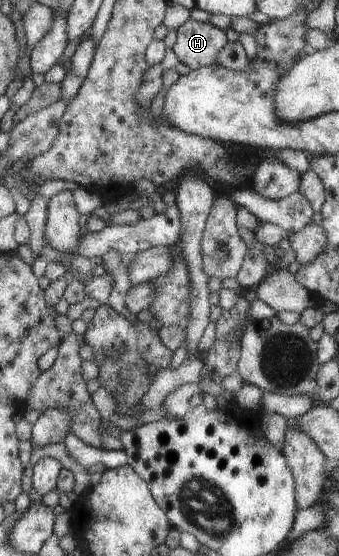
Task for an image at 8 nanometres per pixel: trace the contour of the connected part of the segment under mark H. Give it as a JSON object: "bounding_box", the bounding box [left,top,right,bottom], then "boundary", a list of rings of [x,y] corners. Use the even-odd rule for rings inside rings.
{"bounding_box":[173,19,228,70],"boundary":[[[192,19],[185,21],[177,27],[177,41],[173,46],[173,51],[178,60],[187,65],[191,70],[202,68],[203,66],[214,65],[220,67],[216,62],[218,52],[228,43],[227,33],[213,26],[210,22],[197,22]]]}

